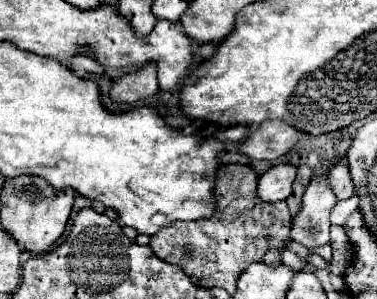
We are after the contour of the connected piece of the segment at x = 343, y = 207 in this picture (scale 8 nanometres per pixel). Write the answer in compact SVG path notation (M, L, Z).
M352 196L352 198L348 198L348 200L336 202L336 206L334 206L332 212L330 212L330 222L342 226L342 222L346 222L346 218L348 218L356 208L358 208L358 198L356 198L356 196Z

